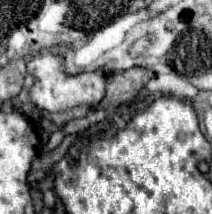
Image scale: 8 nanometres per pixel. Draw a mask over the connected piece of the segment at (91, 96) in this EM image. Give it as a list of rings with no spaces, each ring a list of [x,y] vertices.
[[[49,53],[31,59],[27,63],[27,71],[29,71],[29,75],[35,77],[35,85],[31,89],[31,101],[37,107],[51,109],[53,113],[55,111],[67,111],[67,109],[77,107],[77,105],[91,105],[93,107],[103,99],[103,93],[105,93],[105,75],[101,71],[83,73],[77,77],[67,77],[63,73],[63,59],[49,55]]]

